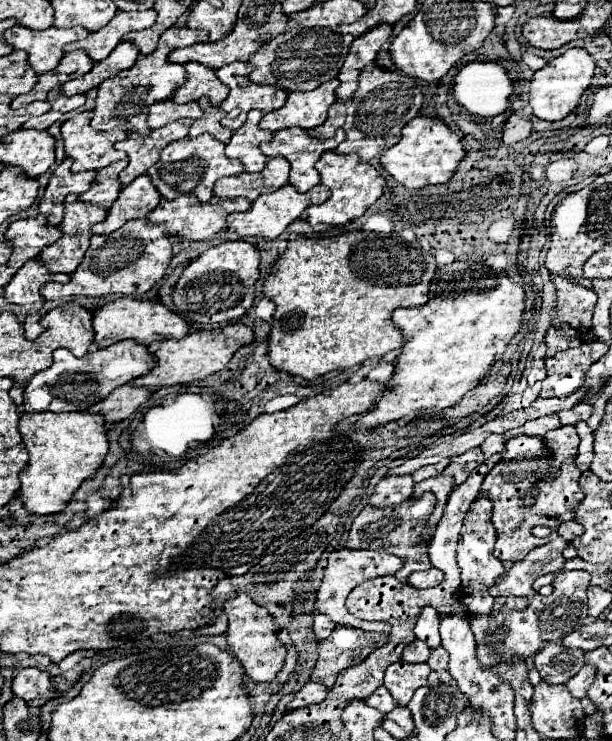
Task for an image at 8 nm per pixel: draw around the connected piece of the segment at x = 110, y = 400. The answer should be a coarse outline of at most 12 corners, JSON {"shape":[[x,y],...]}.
{"shape":[[133,384],[115,388],[91,412],[107,422],[129,418],[151,396]]}

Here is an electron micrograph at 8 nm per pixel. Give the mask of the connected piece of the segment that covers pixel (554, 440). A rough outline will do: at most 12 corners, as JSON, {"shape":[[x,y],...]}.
{"shape":[[561,426],[545,434],[553,452],[551,476],[561,462],[577,456],[579,434],[575,426]]}

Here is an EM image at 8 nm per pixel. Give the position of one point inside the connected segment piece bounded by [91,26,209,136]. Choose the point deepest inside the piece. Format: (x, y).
(125, 99)

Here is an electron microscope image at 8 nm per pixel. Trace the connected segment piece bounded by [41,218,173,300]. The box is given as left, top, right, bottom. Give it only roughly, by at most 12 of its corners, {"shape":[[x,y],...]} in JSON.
{"shape":[[163,224],[93,236],[45,300],[149,292],[171,264]]}

